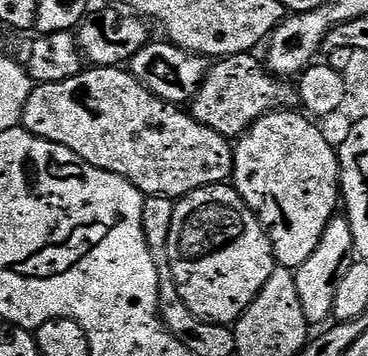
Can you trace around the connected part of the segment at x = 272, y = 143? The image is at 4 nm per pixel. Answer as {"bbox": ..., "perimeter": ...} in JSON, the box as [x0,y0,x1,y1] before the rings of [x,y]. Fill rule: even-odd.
{"bbox":[233,110,341,270],"perimeter":[[[299,110],[268,112],[245,135],[238,137],[233,148],[233,186],[239,191],[239,197],[255,211],[255,216],[262,222],[275,255],[275,263],[281,268],[294,270],[303,265],[305,258],[309,258],[309,254],[317,250],[317,242],[321,242],[325,226],[329,226],[341,204],[339,157],[333,144],[331,148],[330,142],[323,137],[322,130],[314,123],[314,119],[308,118]]]}

